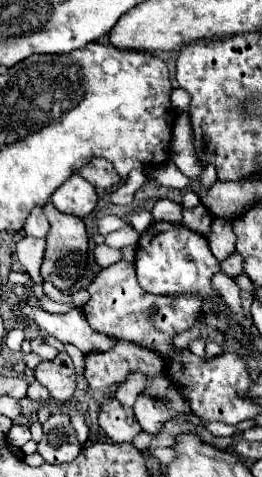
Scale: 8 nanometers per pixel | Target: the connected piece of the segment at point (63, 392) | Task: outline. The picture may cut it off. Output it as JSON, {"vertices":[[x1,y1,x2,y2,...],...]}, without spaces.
{"vertices":[[59,352,53,360,35,368,35,378,49,390,55,400,69,400,75,392,75,366,67,352]]}

